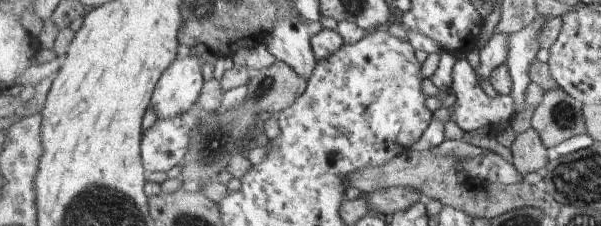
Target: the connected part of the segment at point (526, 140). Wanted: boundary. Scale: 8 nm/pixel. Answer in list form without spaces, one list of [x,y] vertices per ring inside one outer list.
[[[533,128],[516,135],[510,147],[513,155],[513,164],[521,175],[526,173],[544,172],[548,163],[548,149],[544,145],[540,134]]]

